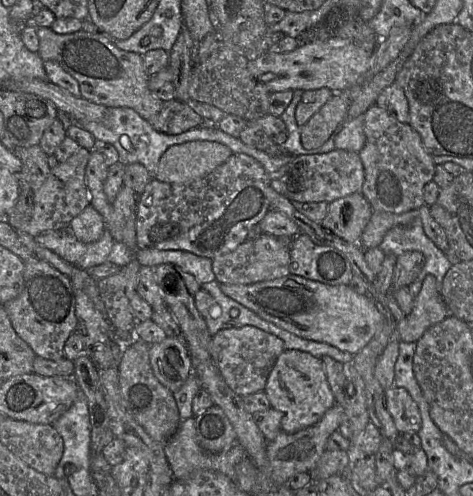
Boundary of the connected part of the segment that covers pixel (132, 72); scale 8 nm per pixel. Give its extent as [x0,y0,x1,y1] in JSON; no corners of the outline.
[36,27,164,123]

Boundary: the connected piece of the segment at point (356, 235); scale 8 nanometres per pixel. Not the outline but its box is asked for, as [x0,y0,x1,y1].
[321,192,372,244]

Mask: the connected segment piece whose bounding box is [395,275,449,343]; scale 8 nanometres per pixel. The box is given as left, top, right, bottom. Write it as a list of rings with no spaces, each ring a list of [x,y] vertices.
[[[427,275],[423,280],[421,290],[414,297],[412,311],[395,325],[395,339],[402,342],[416,343],[431,326],[441,322],[449,315],[449,311],[436,286],[435,277]]]

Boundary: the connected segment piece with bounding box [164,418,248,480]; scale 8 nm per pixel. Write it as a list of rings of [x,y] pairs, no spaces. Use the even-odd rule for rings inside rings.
[[[195,418],[181,422],[173,437],[164,444],[164,450],[175,480],[184,480],[202,470],[218,471],[234,479],[236,465],[248,457],[239,443],[223,453],[204,450],[197,440]]]

